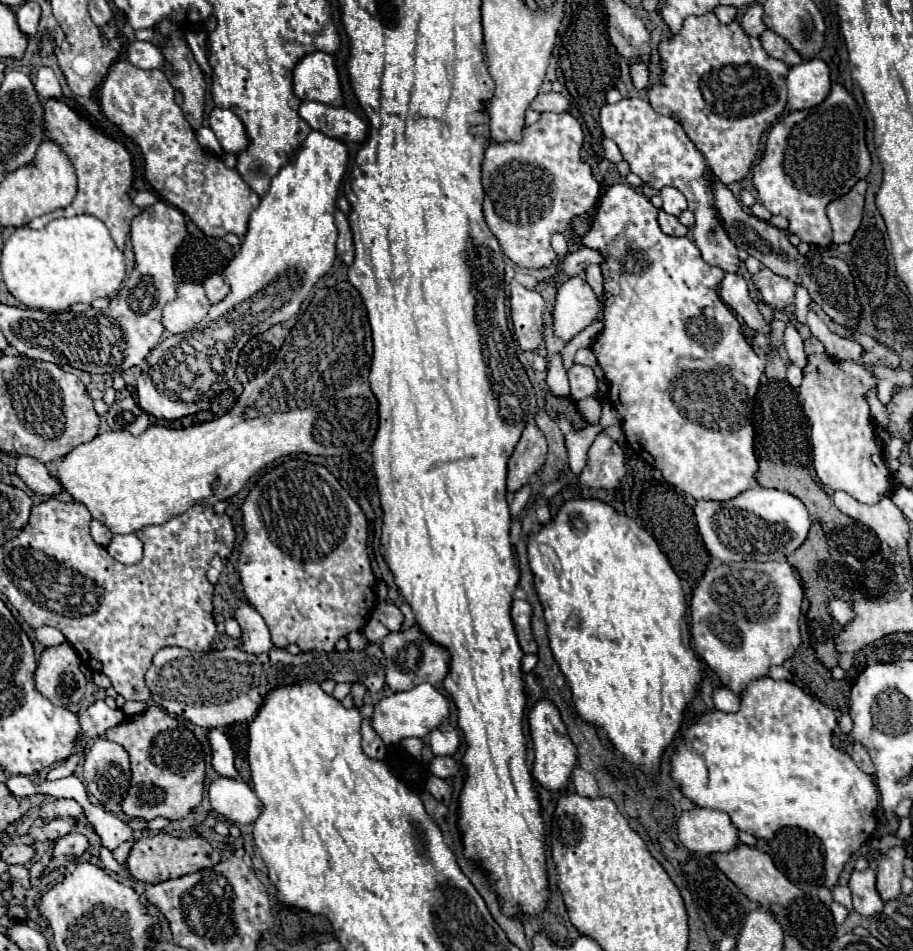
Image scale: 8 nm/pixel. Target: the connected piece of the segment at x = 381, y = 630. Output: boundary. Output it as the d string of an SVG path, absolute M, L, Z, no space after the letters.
M369 619L367 625L363 627L363 633L365 633L369 643L381 643L383 637L389 635L389 629L383 623L379 623L377 619Z

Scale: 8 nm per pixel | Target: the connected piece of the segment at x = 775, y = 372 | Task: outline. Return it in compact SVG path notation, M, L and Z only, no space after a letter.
M773 319L769 323L769 331L767 333L755 333L751 347L753 351L763 357L767 361L765 367L765 375L769 379L785 379L787 373L787 365L791 365L789 357L787 357L787 349L783 343L783 331L785 331L785 323L779 319Z

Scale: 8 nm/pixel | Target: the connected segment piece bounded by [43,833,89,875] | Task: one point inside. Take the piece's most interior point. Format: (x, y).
(72, 845)

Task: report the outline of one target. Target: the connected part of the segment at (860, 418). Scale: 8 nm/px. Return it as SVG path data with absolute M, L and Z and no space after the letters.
M811 337L811 343L805 343L807 351L807 367L803 369L803 383L799 387L803 411L811 421L811 447L813 447L813 469L827 493L831 491L845 491L853 499L861 503L877 503L879 497L891 495L889 483L891 483L891 473L885 465L881 447L875 443L875 433L873 433L873 423L869 417L869 407L865 401L865 393L877 385L877 381L871 377L871 373L855 363L849 361L837 361L825 353L825 347Z

